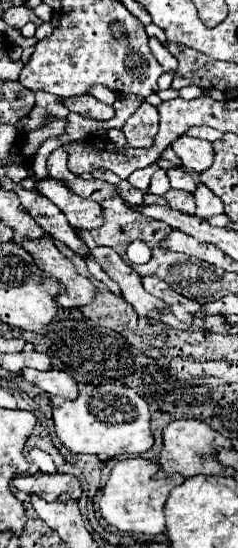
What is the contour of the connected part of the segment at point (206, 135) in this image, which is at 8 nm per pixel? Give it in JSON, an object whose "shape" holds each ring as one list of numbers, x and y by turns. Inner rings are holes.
{"shape":[[192,127,186,131,186,135,190,137,198,137,198,139,206,139,206,141,216,141,222,137,222,131,216,131,212,127]]}

